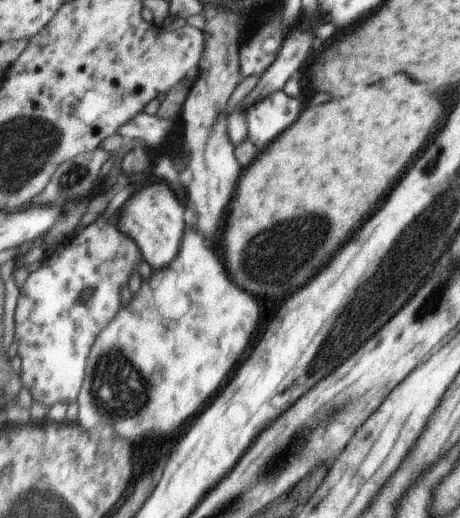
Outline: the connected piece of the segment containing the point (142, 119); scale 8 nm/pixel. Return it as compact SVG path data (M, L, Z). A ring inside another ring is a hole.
M142 112L136 115L128 125L124 125L119 131L122 137L130 139L144 139L150 147L160 147L172 133L172 121L164 121L157 115Z

